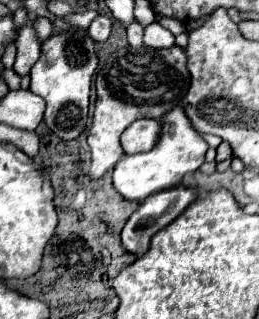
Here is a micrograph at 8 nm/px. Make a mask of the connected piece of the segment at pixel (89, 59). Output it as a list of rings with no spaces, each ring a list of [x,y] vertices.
[[[69,26],[69,32],[47,38],[41,44],[41,58],[31,68],[31,86],[29,90],[41,96],[47,104],[45,124],[61,140],[77,138],[87,124],[87,108],[91,96],[91,78],[97,68],[95,42],[87,36],[85,30]]]

